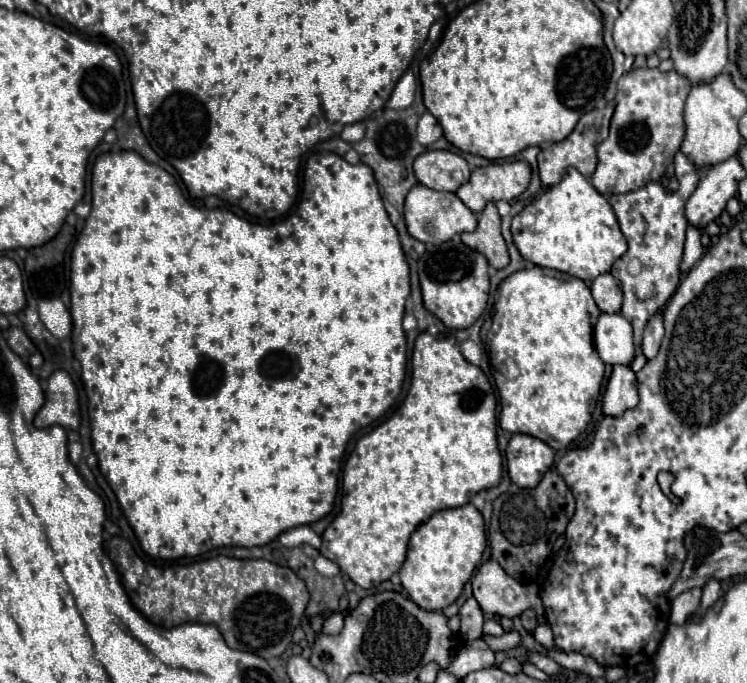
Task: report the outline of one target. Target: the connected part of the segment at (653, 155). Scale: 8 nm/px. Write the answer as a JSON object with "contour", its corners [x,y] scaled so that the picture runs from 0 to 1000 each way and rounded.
{"contour":[[[862,98],[846,101],[830,113],[822,142],[825,157],[817,177],[817,198],[801,215],[801,245],[790,262],[806,286],[851,280],[867,268],[889,262],[894,242],[902,236],[902,227],[916,206],[916,151],[924,127],[921,116],[902,101],[886,107],[884,101]]]}

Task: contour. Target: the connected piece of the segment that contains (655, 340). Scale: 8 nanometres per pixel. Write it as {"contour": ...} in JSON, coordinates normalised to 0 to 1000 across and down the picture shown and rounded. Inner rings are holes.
{"contour":[[[878,458],[862,488],[862,499],[859,499],[859,517],[865,526],[876,526],[881,520],[884,502],[889,493],[889,476],[886,476],[886,458]]]}

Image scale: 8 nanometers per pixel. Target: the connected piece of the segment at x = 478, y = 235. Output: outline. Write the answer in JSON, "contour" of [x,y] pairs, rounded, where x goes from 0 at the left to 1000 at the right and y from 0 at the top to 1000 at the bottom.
{"contour":[[[653,297],[643,312],[637,338],[618,341],[618,353],[627,362],[643,367],[653,379],[653,385],[664,394],[677,391],[683,382],[675,347],[669,341],[669,315],[661,297]]]}

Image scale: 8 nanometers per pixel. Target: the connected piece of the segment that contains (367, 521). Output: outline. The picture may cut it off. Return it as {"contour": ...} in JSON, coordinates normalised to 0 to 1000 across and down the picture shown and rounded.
{"contour":[[[562,488],[560,496],[557,496],[557,505],[554,505],[554,517],[552,517],[552,561],[549,561],[549,572],[541,584],[541,590],[533,596],[533,602],[519,613],[514,616],[511,622],[506,622],[498,634],[487,637],[479,649],[477,649],[477,657],[469,663],[463,681],[461,681],[461,701],[458,701],[458,710],[461,710],[461,734],[458,734],[458,748],[455,754],[442,766],[439,777],[434,777],[434,783],[430,783],[431,798],[427,804],[428,810],[444,818],[447,824],[452,824],[452,830],[458,833],[458,839],[463,839],[477,857],[487,859],[487,862],[498,862],[503,857],[509,857],[511,851],[522,848],[527,839],[535,836],[541,818],[544,818],[544,798],[546,798],[546,789],[549,789],[549,780],[562,769],[568,766],[581,748],[589,748],[589,745],[602,745],[602,742],[618,742],[624,739],[637,722],[648,719],[648,716],[656,716],[656,713],[664,713],[669,707],[669,698],[672,698],[672,666],[669,666],[669,657],[667,657],[667,646],[664,646],[664,581],[661,581],[661,572],[659,572],[659,564],[653,558],[653,552],[645,546],[643,537],[627,531],[618,517],[616,517],[616,502],[605,493],[605,490],[589,490],[589,493],[581,493],[576,488]]]}

